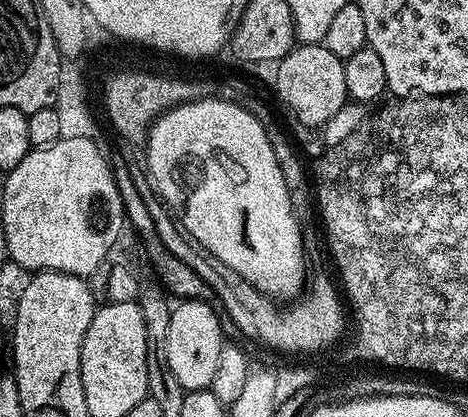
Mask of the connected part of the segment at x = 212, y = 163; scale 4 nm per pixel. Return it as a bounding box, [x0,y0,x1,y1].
[144,95,308,299]

